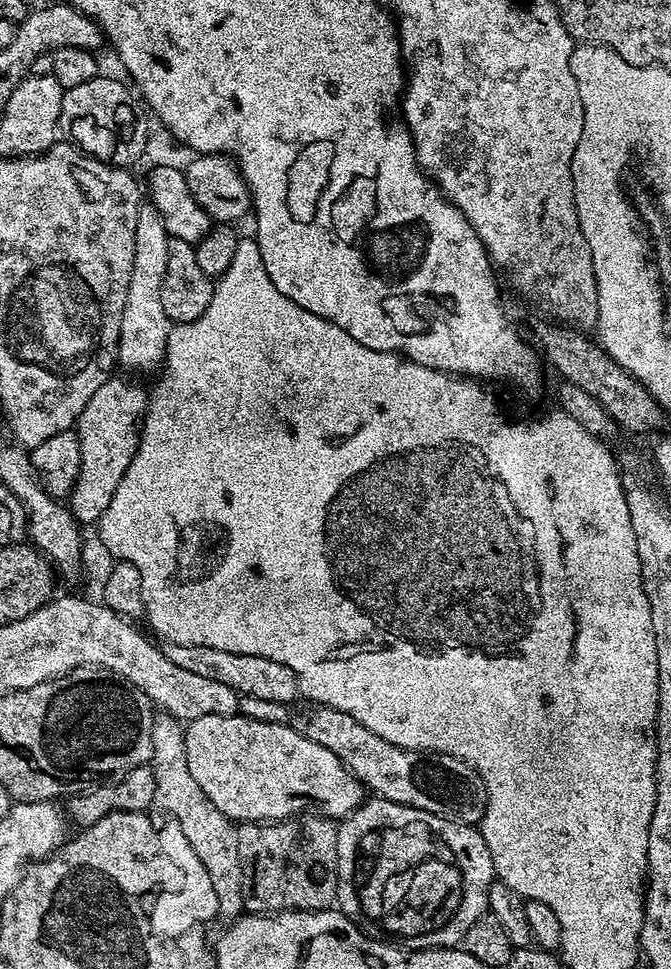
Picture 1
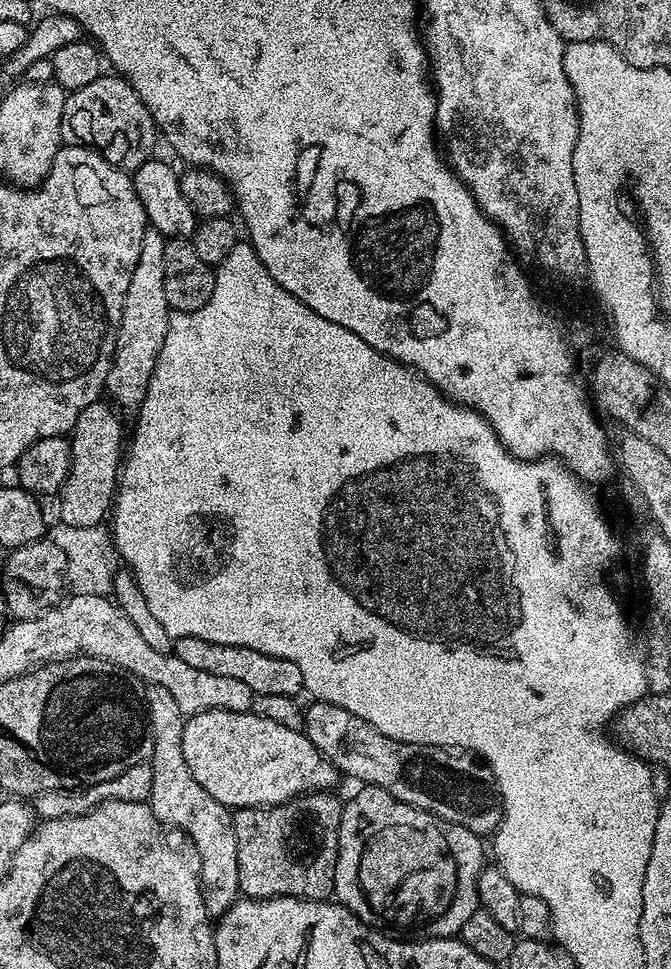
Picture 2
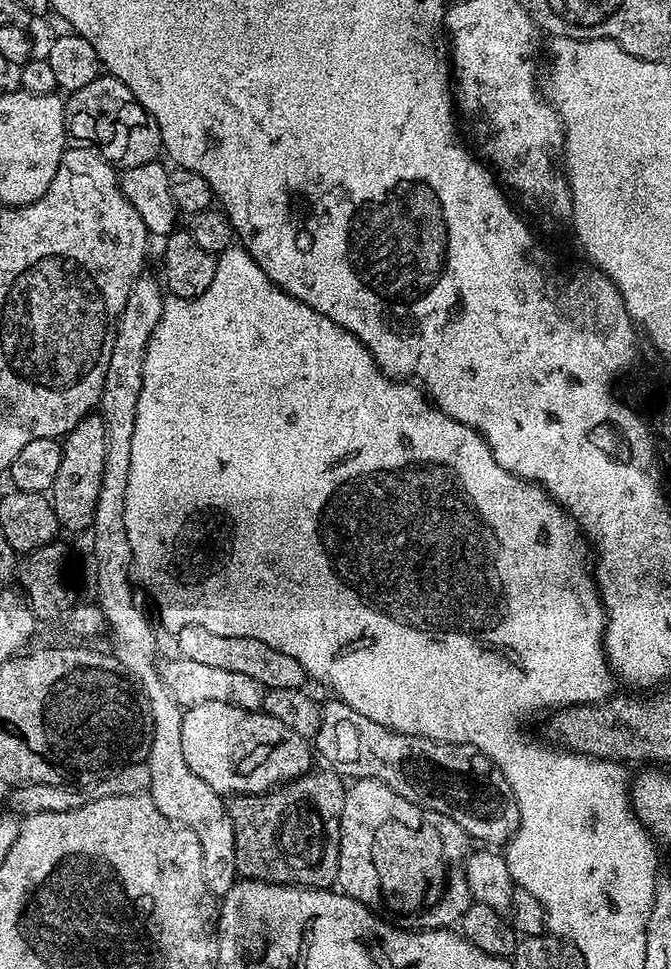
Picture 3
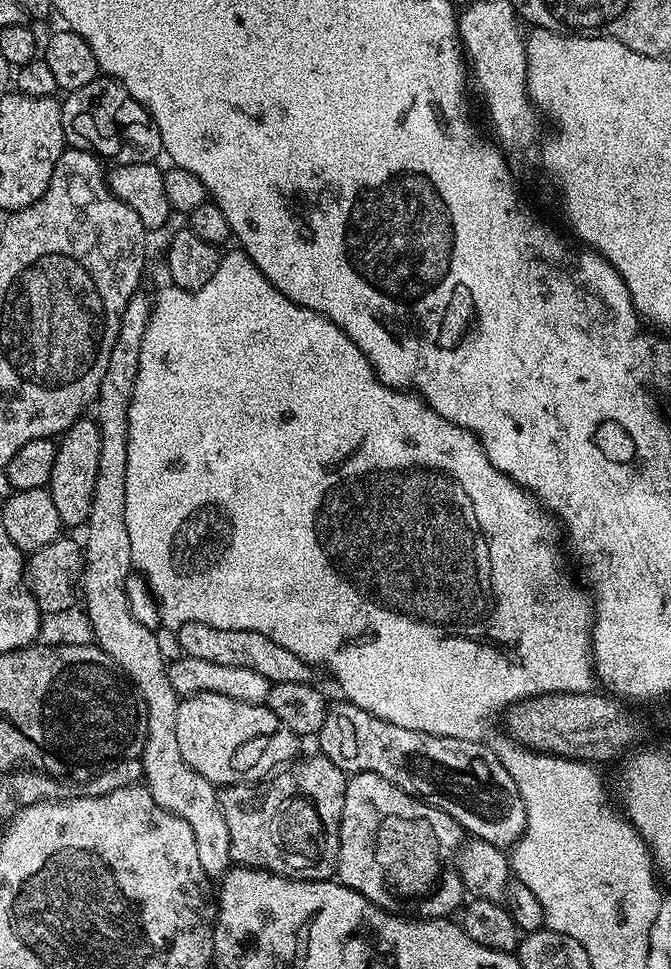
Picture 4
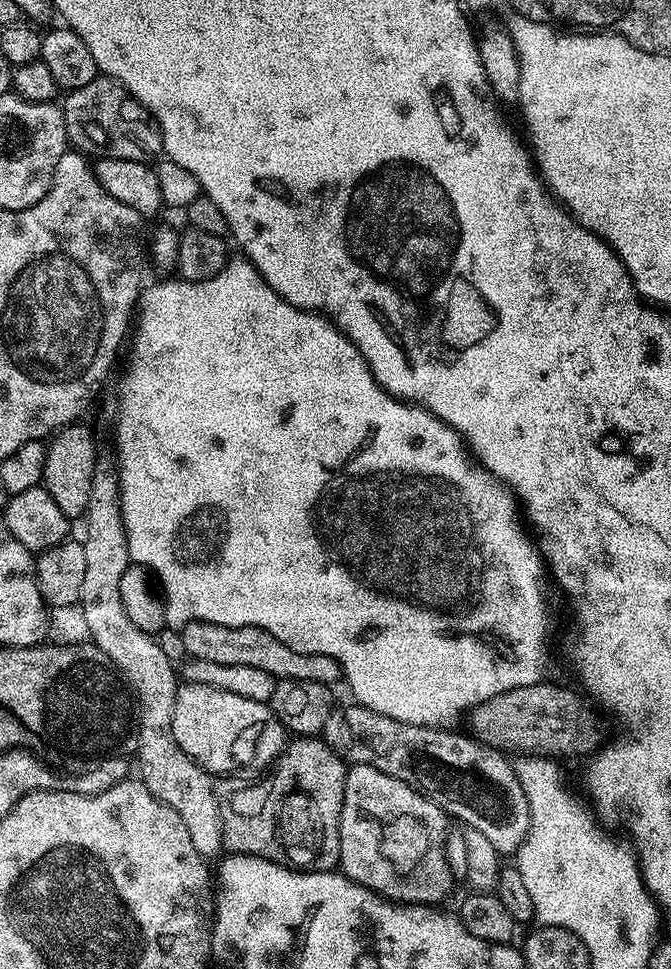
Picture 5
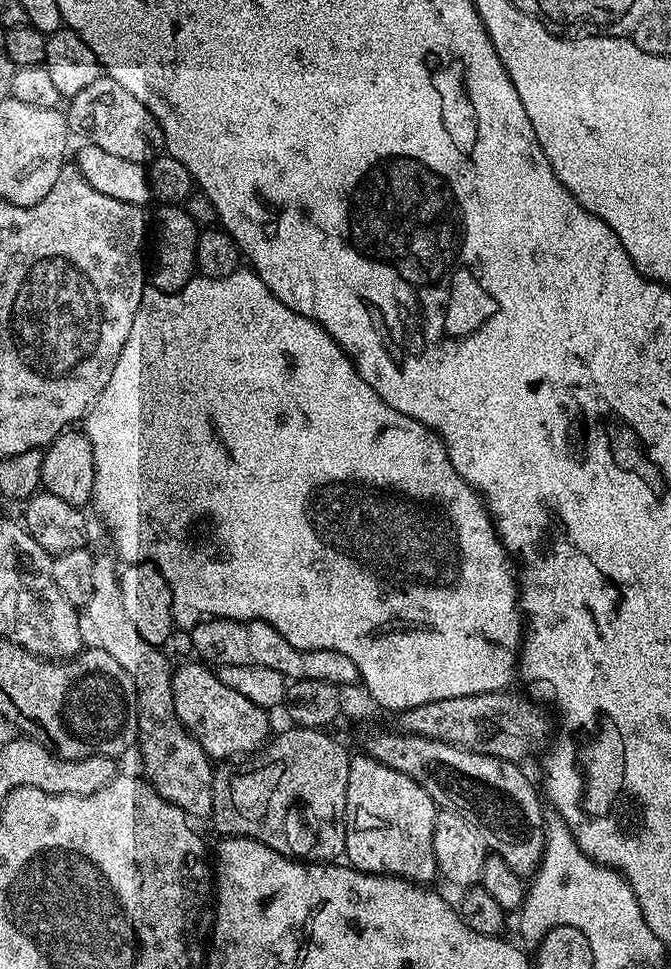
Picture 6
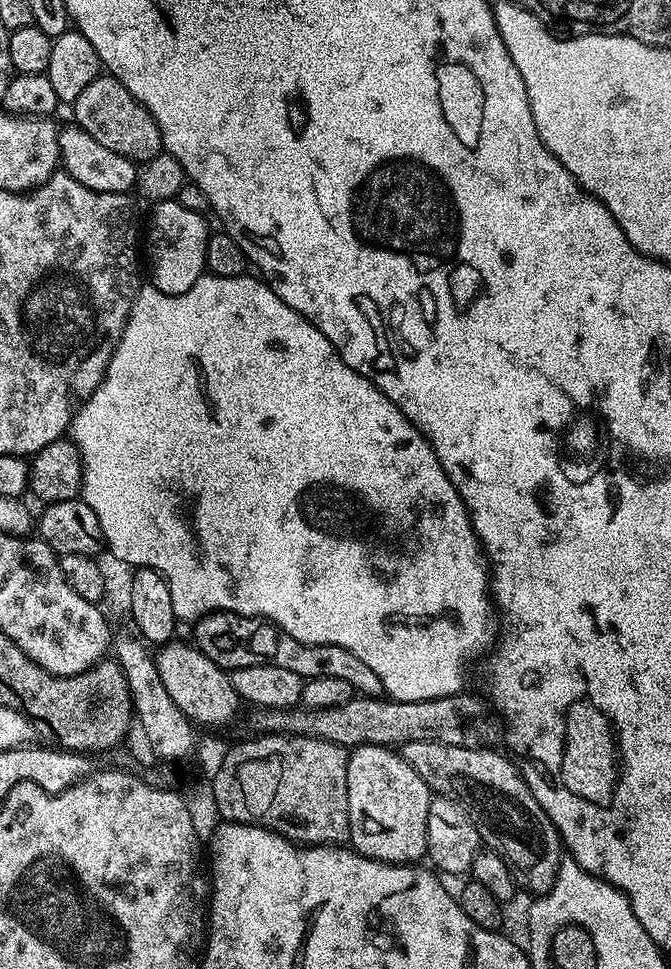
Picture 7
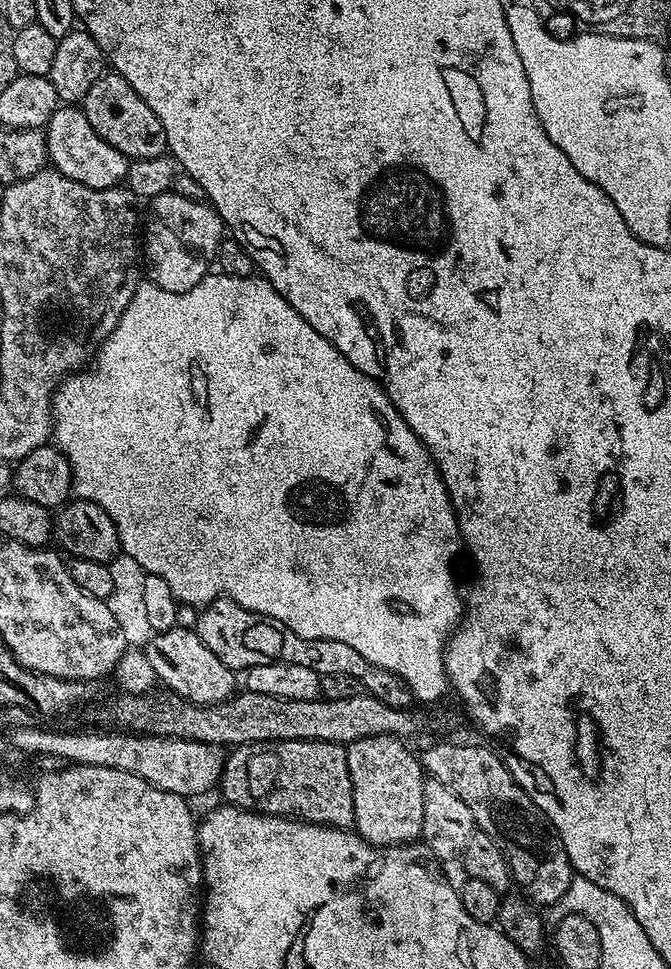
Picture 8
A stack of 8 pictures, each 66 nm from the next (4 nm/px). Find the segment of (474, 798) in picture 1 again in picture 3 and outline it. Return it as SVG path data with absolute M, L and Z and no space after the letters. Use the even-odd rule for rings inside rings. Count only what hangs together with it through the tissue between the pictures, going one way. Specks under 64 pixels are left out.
M332 698L328 705L325 703L321 707L314 748L319 759L321 756L328 763L325 765L337 776L382 782L390 786L394 794L402 794L406 802L414 802L426 810L446 814L446 818L454 818L454 822L458 822L458 826L462 826L462 830L467 832L473 841L485 840L488 843L485 845L488 846L507 845L515 836L516 827L520 825L518 802L514 798L514 790L510 790L510 782L506 782L500 767L473 744L447 744L414 734L402 734L366 718L366 714L358 714L358 710L354 710L343 700Z

